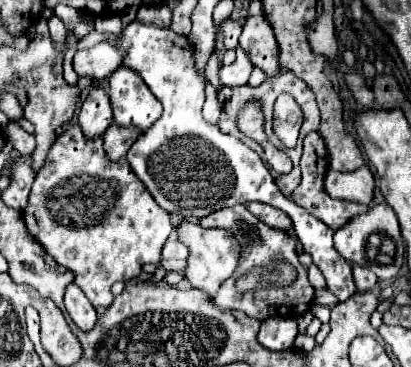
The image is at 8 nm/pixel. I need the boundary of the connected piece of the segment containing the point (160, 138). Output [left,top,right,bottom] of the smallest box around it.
[114,20,356,302]

